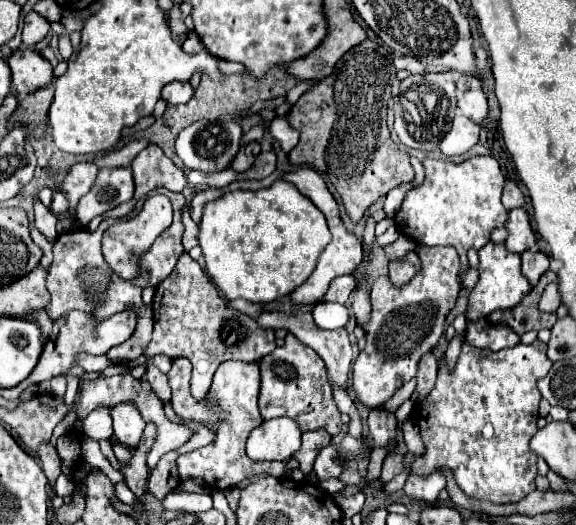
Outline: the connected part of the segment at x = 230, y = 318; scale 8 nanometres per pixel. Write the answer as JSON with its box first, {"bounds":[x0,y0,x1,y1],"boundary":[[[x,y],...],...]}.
{"bounds":[145,252,275,398],"boundary":[[[187,252],[179,256],[175,270],[157,286],[153,296],[153,320],[153,340],[147,346],[145,356],[165,354],[169,358],[189,358],[193,364],[191,392],[195,398],[203,398],[207,394],[211,376],[221,362],[259,362],[275,350],[273,330],[263,330],[247,314],[231,310],[219,296],[217,288],[209,282],[199,262],[195,262]]]}

